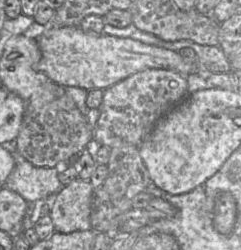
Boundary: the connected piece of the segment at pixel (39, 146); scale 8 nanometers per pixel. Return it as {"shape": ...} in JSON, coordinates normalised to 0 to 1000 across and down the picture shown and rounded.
{"shape":[[[195,324],[108,404],[91,500],[75,536],[71,604],[158,668],[237,672],[307,640],[386,560],[386,520],[361,464],[320,432],[266,348]]]}

